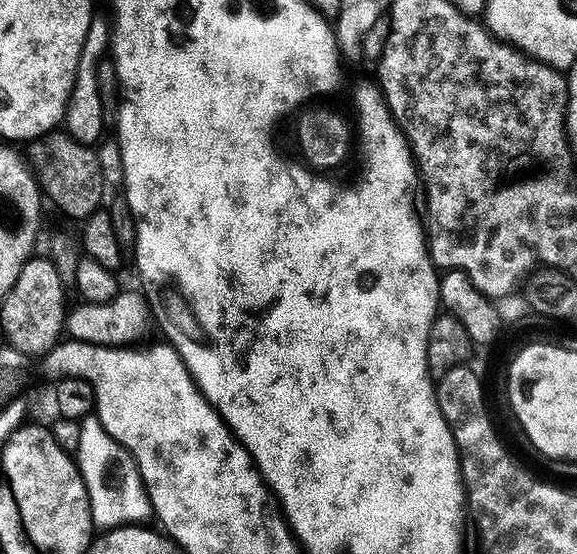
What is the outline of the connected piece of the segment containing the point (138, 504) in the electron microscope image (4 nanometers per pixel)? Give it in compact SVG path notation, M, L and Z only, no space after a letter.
M98 414L86 415L81 420L81 445L77 462L91 502L91 522L96 528L139 525L152 518L151 502L133 457L117 440L109 437L109 433L105 433Z

